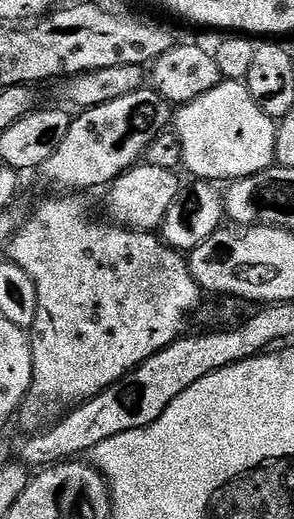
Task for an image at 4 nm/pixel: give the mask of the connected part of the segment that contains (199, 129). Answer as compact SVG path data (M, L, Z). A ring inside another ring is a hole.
M221 81L202 96L196 97L190 103L183 103L177 108L172 120L173 130L182 146L182 167L194 174L198 181L233 181L247 179L261 171L275 166L276 153L276 121L252 101L252 93L248 93L245 82Z

